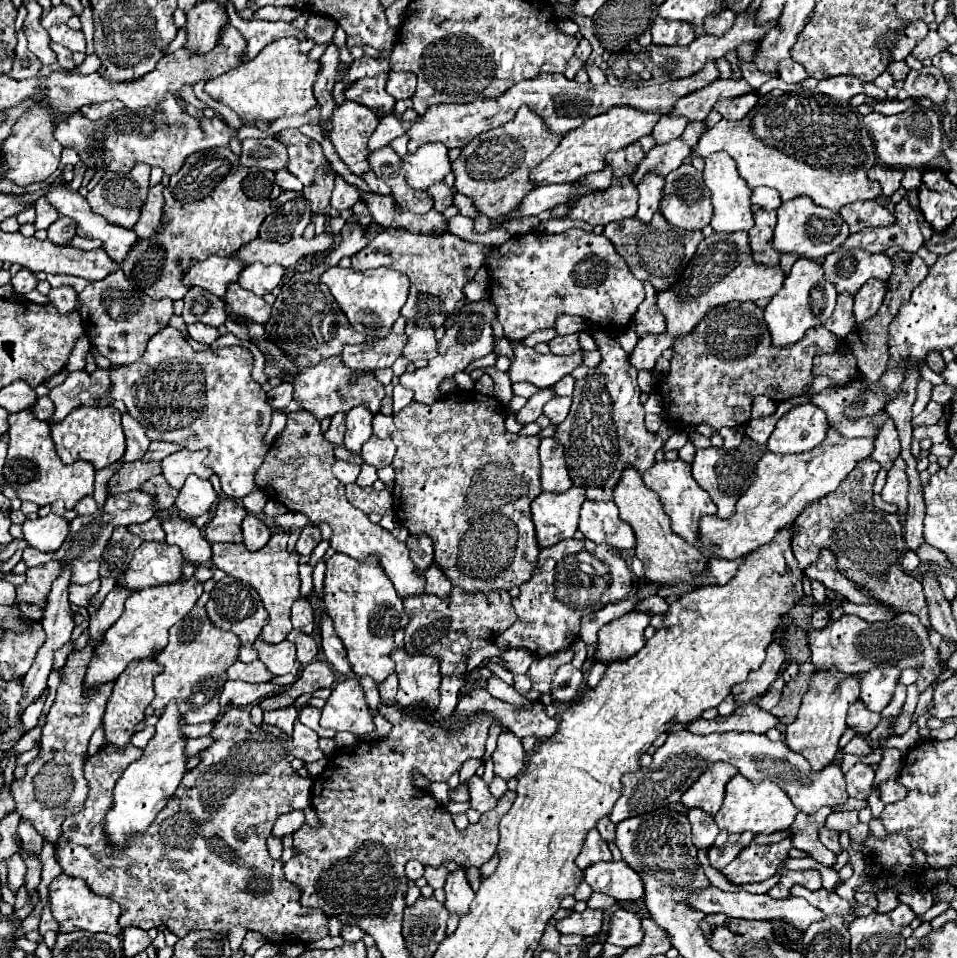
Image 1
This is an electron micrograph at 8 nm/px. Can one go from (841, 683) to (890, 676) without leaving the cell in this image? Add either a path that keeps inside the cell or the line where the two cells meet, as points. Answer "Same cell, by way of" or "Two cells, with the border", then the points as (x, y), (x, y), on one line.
Two cells, with the border (857, 676), (861, 682), (861, 692), (859, 699)

